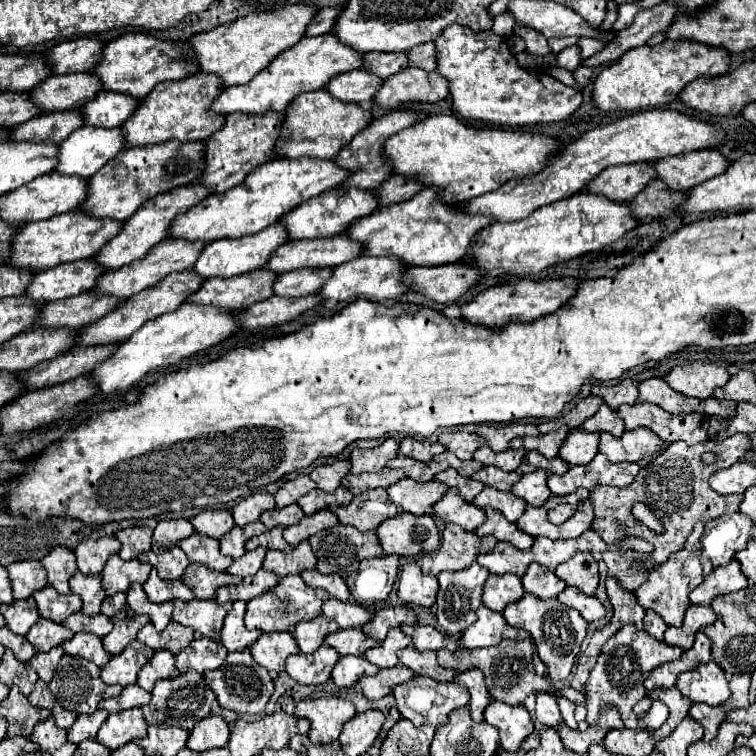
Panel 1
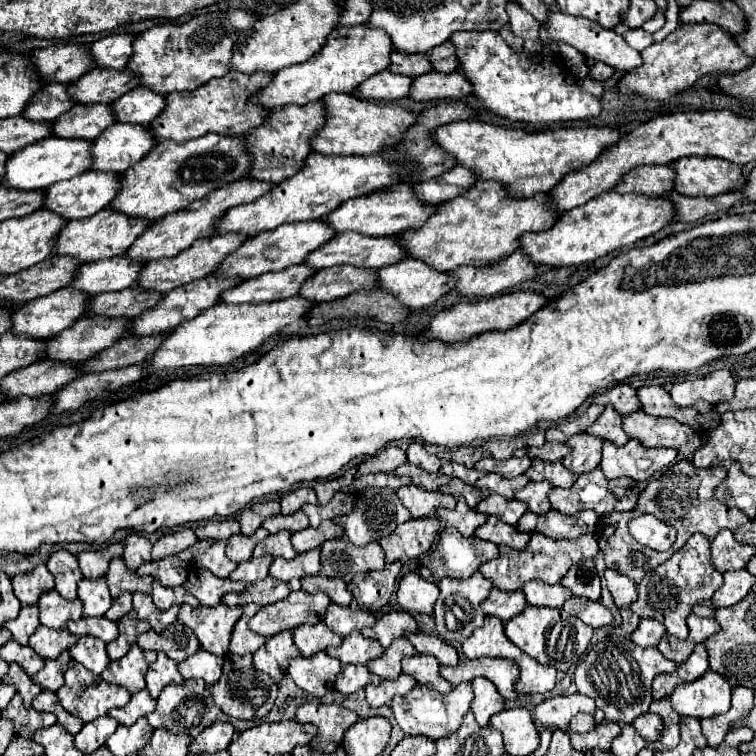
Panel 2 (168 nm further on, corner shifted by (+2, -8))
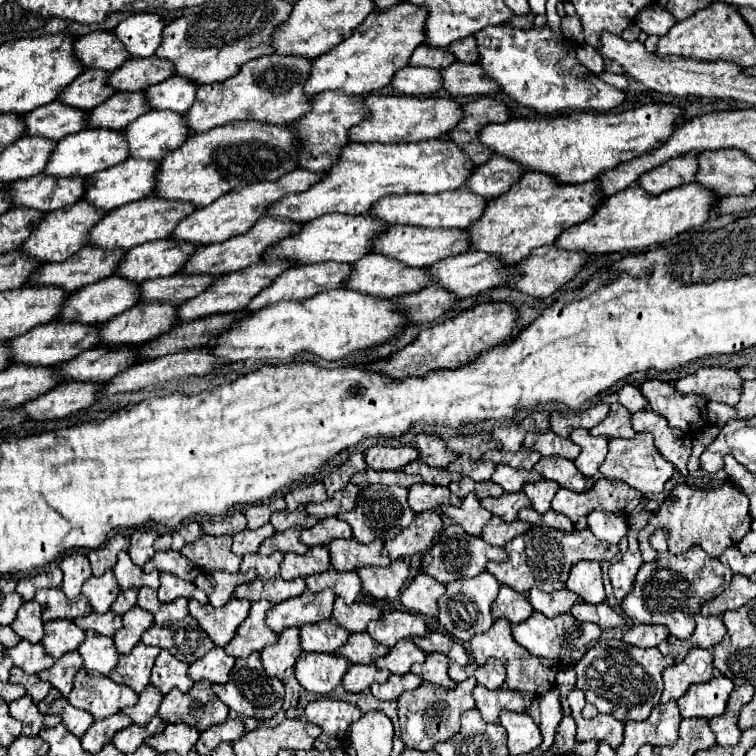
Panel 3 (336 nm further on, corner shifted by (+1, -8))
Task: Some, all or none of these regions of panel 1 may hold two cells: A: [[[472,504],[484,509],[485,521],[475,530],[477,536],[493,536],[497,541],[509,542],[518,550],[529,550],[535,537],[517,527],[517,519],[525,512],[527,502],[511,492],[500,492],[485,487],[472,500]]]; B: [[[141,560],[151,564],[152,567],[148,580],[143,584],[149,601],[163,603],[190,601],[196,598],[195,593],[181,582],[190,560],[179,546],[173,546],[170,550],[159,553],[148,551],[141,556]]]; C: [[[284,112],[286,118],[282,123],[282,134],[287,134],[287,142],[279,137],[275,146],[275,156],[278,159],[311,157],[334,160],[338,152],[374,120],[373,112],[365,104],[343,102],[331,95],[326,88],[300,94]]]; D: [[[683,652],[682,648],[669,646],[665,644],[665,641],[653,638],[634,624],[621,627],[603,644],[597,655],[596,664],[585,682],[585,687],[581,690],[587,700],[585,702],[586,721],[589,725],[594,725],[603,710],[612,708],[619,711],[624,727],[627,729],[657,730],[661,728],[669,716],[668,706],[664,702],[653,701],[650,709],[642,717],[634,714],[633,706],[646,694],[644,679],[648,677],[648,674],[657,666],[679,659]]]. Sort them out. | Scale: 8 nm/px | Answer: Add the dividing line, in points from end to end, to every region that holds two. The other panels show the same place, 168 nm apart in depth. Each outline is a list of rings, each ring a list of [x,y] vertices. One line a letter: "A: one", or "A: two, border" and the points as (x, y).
A: two, border (484, 509), (490, 506), (515, 523)
B: two, border (152, 569), (164, 579), (180, 579)
C: one
D: one

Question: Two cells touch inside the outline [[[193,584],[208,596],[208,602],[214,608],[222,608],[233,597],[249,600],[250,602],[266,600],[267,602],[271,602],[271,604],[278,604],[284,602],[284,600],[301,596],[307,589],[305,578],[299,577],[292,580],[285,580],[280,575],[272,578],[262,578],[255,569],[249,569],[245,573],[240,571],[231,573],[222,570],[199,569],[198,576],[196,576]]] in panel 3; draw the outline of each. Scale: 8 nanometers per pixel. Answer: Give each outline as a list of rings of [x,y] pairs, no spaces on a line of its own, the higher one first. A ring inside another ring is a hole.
[[[199,569],[194,585],[199,587],[209,598],[209,604],[214,608],[222,608],[233,598],[235,588],[255,580],[258,576],[255,569],[242,572],[225,572],[222,570]]]
[[[258,575],[255,580],[235,588],[233,597],[250,602],[266,600],[271,604],[278,604],[284,602],[284,600],[301,596],[306,589],[305,578],[285,580],[280,575],[272,578],[262,578]]]

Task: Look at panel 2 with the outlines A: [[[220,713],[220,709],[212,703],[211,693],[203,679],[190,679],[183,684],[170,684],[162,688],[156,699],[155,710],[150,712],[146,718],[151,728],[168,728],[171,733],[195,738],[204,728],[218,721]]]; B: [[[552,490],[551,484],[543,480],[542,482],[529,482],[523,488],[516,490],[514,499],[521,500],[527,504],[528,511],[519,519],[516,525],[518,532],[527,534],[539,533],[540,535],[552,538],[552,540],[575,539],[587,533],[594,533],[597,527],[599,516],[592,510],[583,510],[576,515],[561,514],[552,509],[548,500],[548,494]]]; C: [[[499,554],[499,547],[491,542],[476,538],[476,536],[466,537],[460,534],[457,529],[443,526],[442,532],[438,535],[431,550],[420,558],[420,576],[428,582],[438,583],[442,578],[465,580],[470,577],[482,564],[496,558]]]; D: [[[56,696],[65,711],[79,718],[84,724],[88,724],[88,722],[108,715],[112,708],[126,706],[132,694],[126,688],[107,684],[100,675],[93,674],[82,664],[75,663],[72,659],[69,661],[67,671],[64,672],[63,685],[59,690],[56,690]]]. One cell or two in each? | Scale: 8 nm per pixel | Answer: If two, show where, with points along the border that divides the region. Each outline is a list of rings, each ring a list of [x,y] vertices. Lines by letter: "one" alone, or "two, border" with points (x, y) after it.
A: one
B: two, border (551, 509), (541, 516), (530, 510), (528, 511)
C: one
D: one

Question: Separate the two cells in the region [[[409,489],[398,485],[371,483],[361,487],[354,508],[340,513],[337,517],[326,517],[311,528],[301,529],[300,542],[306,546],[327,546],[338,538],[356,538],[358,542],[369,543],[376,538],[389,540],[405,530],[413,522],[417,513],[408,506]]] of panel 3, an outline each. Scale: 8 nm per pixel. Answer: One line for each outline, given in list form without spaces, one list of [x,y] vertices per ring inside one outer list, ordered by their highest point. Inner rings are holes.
[[[371,483],[361,487],[354,508],[337,515],[339,520],[349,524],[353,532],[353,538],[358,542],[369,543],[376,538],[389,540],[397,536],[401,530],[405,530],[413,522],[417,513],[408,506],[409,489],[398,485],[382,485]]]
[[[326,517],[311,528],[301,529],[300,542],[306,546],[327,546],[332,540],[353,538],[349,524],[338,517]]]

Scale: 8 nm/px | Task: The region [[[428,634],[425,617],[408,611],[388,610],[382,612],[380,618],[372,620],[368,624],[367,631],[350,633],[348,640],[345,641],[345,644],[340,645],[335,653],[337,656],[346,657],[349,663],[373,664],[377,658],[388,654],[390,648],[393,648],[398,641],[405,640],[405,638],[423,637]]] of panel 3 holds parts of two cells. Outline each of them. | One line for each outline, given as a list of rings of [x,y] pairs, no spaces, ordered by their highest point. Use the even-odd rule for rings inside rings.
[[[388,610],[380,618],[372,620],[367,627],[372,639],[393,648],[405,638],[423,637],[429,634],[425,617],[408,611]]]
[[[367,631],[350,633],[350,637],[345,644],[335,650],[337,656],[344,656],[349,663],[373,664],[380,658],[388,654],[390,648],[385,644],[372,639]]]

